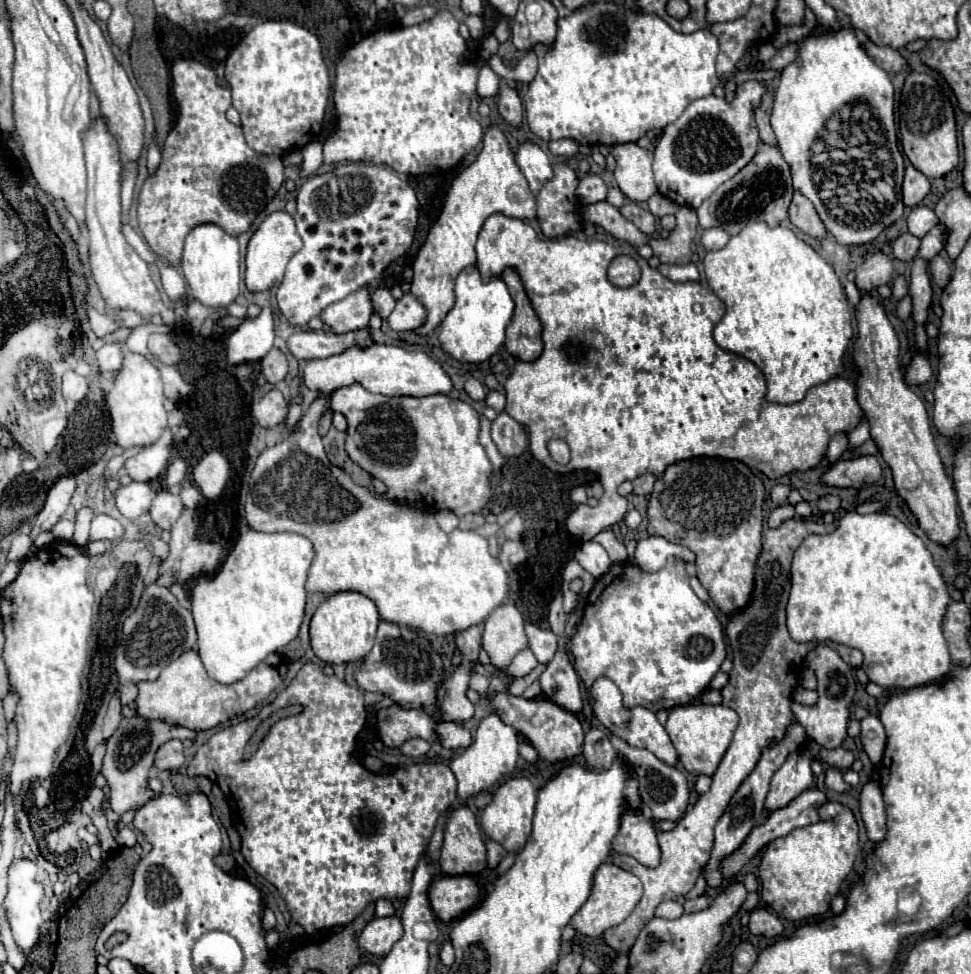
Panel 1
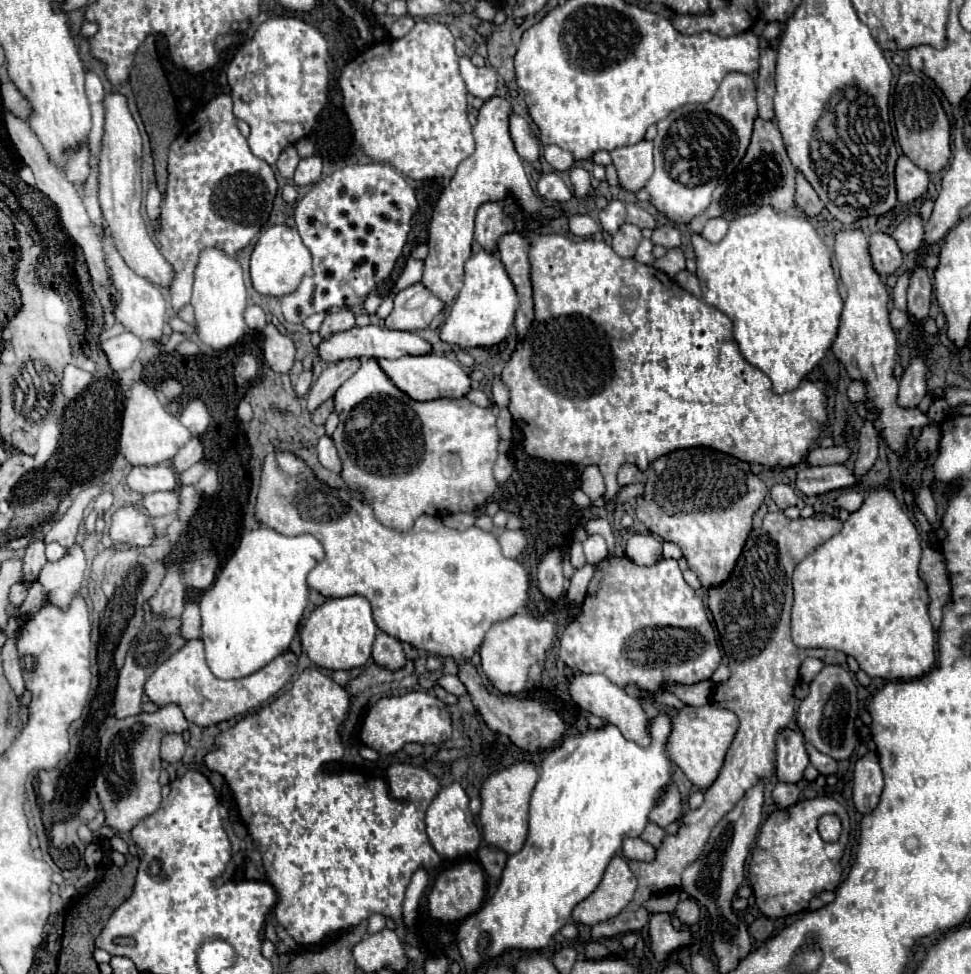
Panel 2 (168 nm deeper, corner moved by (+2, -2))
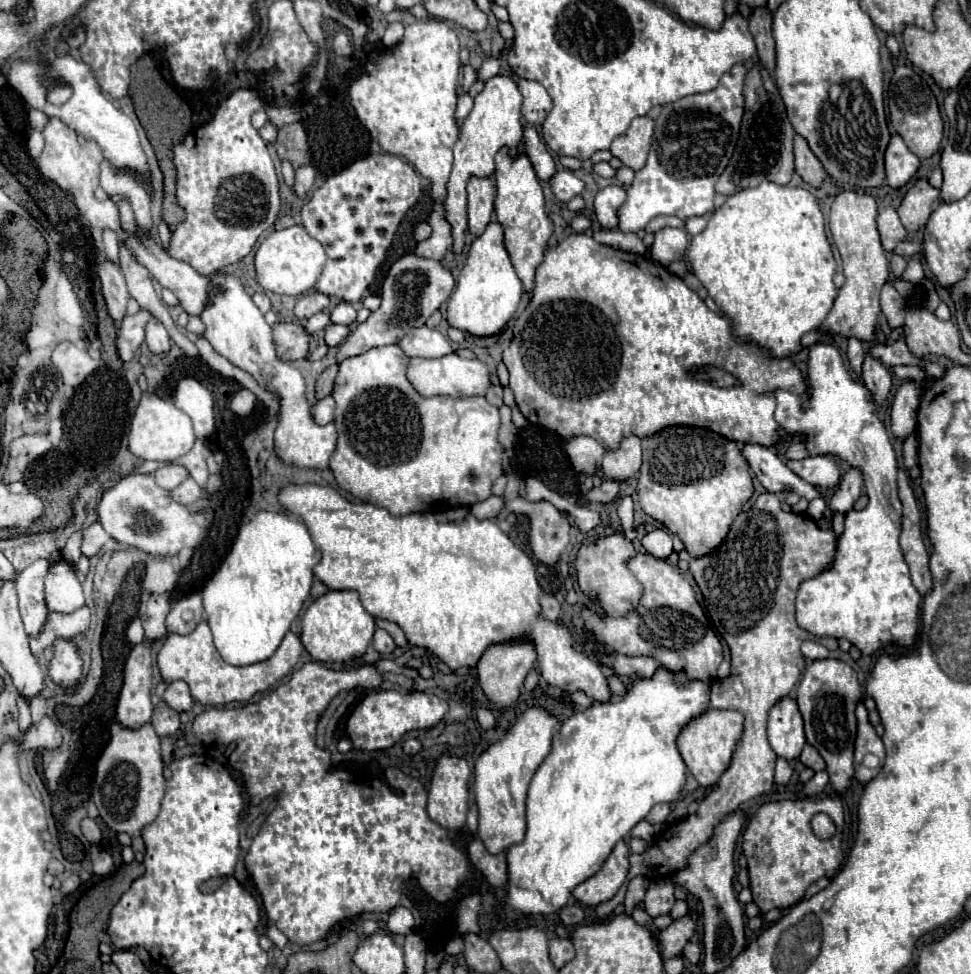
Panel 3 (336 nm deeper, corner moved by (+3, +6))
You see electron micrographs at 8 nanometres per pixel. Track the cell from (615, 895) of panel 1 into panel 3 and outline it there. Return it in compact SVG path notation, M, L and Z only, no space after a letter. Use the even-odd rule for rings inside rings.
M618 841L610 857L600 867L600 871L588 877L586 881L582 881L574 889L574 897L582 905L600 905L602 901L612 899L626 879L626 873L630 867L628 857L630 857L630 851L626 841Z

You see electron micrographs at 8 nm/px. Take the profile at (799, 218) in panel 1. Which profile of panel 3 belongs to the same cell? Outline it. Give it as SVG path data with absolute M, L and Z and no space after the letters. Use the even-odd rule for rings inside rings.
M802 135L794 137L794 159L796 159L796 173L804 181L808 181L810 185L816 185L816 187L824 181L826 171Z

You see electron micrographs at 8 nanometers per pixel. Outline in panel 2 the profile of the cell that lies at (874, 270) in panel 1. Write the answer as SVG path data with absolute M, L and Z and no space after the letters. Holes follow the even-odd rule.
M871 233L869 235L869 255L873 261L873 269L881 277L895 273L903 261L903 253L897 247L895 239L885 233Z

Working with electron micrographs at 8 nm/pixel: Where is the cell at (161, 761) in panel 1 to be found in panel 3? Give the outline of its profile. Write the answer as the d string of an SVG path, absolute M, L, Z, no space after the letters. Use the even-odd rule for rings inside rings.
M158 701L156 707L154 707L154 713L152 713L152 727L158 735L172 735L174 731L180 729L180 719L178 719L178 713L174 709L170 709L164 701Z

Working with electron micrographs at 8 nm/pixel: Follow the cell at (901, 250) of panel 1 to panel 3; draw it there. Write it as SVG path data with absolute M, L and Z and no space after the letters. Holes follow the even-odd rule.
M916 179L916 183L908 189L908 193L904 195L898 207L898 215L904 227L908 231L920 229L928 221L928 215L932 213L932 207L938 197L940 197L940 189L932 187L928 179Z

